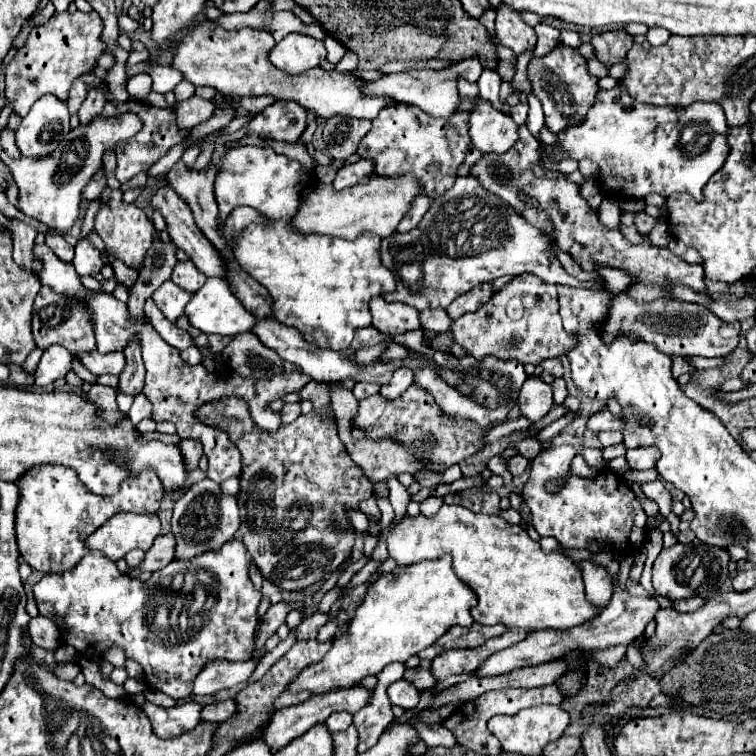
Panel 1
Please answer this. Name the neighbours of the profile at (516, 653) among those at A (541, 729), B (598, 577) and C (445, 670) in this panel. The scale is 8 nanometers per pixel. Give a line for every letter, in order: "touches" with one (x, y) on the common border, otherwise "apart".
A: apart
B: touches (609, 599)
C: touches (501, 650)

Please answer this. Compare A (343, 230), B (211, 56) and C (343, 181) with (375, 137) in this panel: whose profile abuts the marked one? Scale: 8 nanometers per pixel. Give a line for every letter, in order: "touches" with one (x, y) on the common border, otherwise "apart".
A: touches (403, 173)
B: touches (381, 109)
C: touches (373, 163)

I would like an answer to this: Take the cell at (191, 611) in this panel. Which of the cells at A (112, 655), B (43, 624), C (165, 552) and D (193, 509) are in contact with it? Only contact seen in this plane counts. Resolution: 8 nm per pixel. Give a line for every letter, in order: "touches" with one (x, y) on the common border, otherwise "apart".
A: touches (118, 647)
B: touches (46, 616)
C: touches (163, 567)
D: touches (205, 552)

